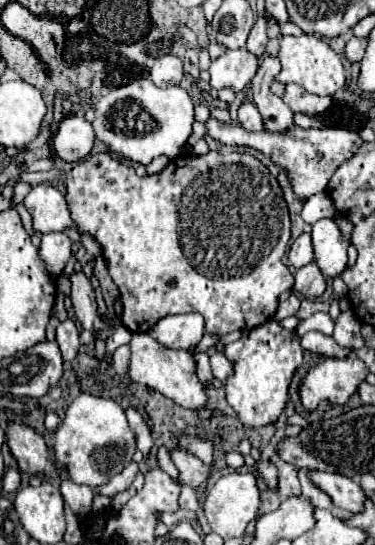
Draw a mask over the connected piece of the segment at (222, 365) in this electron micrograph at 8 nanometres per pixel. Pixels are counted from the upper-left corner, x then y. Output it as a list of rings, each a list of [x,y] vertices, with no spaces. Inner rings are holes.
[[[223,353],[211,355],[211,373],[213,373],[213,377],[217,377],[219,381],[225,381],[225,377],[229,377],[231,371],[233,371],[233,365]]]

